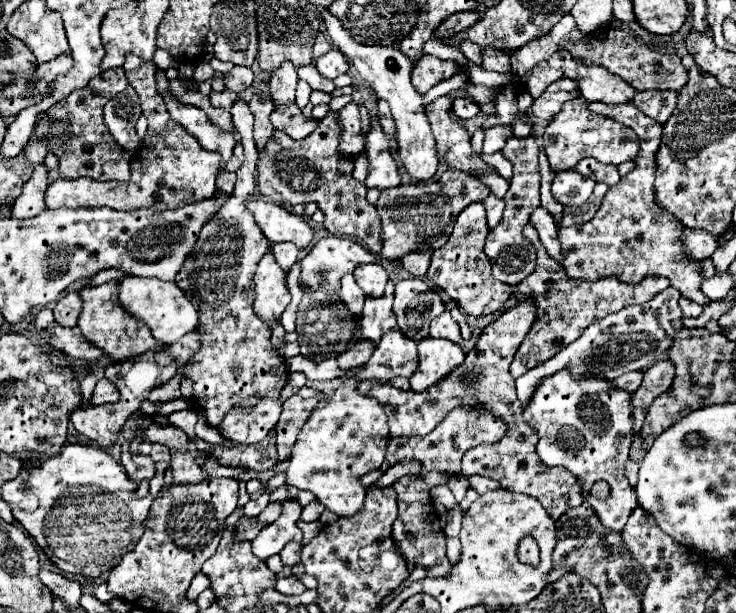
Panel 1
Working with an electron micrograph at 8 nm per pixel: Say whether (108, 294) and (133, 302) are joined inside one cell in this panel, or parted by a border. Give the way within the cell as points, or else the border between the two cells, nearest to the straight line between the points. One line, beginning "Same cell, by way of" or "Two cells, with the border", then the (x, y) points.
Two cells, with the border (117, 282), (119, 300), (124, 311), (136, 316), (136, 319), (144, 320), (155, 340), (162, 342), (164, 345)

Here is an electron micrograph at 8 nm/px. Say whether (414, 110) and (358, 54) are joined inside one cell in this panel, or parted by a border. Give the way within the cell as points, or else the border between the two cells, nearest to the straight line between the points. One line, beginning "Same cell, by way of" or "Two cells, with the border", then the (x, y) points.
Same cell, by way of (377, 63)

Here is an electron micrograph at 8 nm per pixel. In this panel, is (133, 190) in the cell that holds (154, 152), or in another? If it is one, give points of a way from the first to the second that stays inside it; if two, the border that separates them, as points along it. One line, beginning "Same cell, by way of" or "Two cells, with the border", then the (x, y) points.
Same cell, by way of (144, 195), (133, 192)

